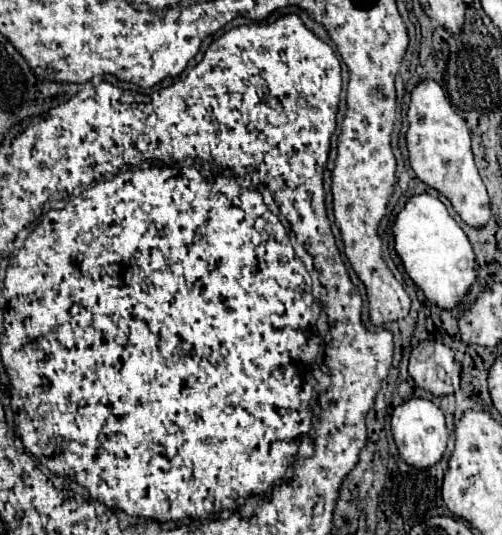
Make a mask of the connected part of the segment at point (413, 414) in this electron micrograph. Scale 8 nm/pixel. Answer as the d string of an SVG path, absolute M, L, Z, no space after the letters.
M410 398L410 400L402 402L400 406L394 408L394 412L390 416L390 426L392 426L392 436L398 446L400 458L406 464L410 464L414 468L428 468L442 458L442 454L446 450L446 442L448 442L448 430L444 424L442 410L432 400Z

